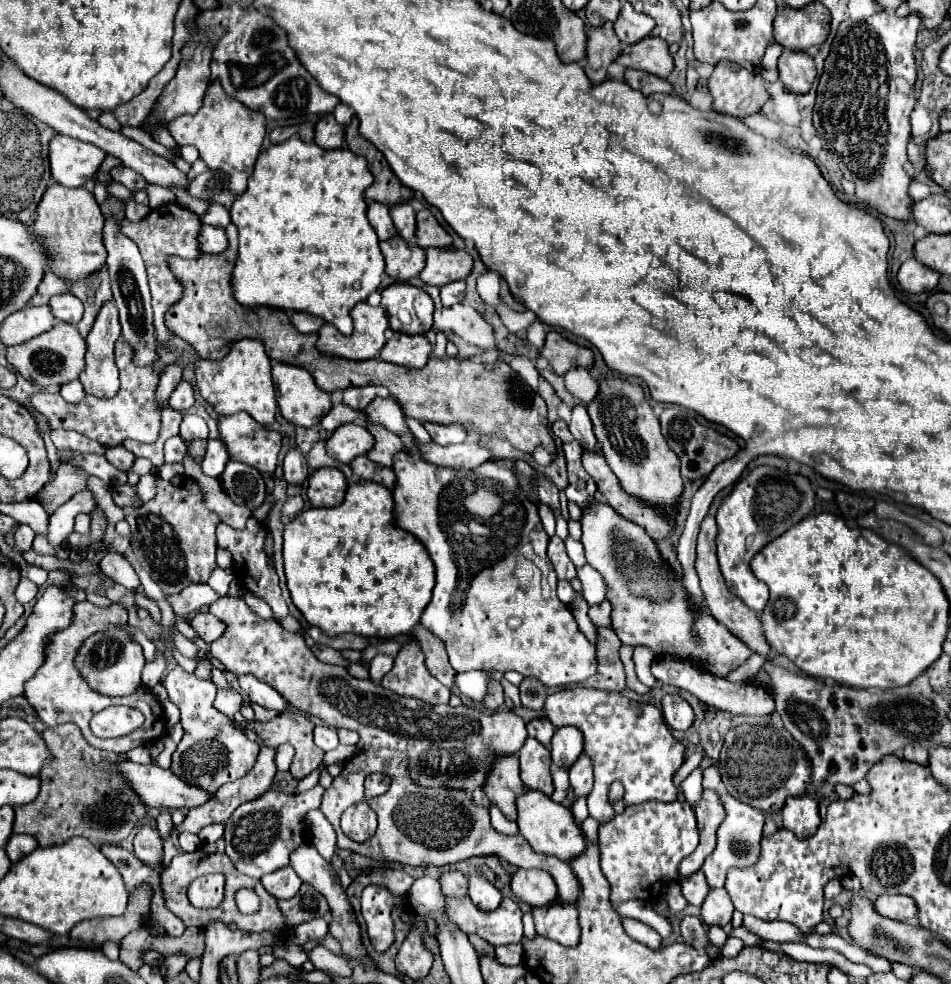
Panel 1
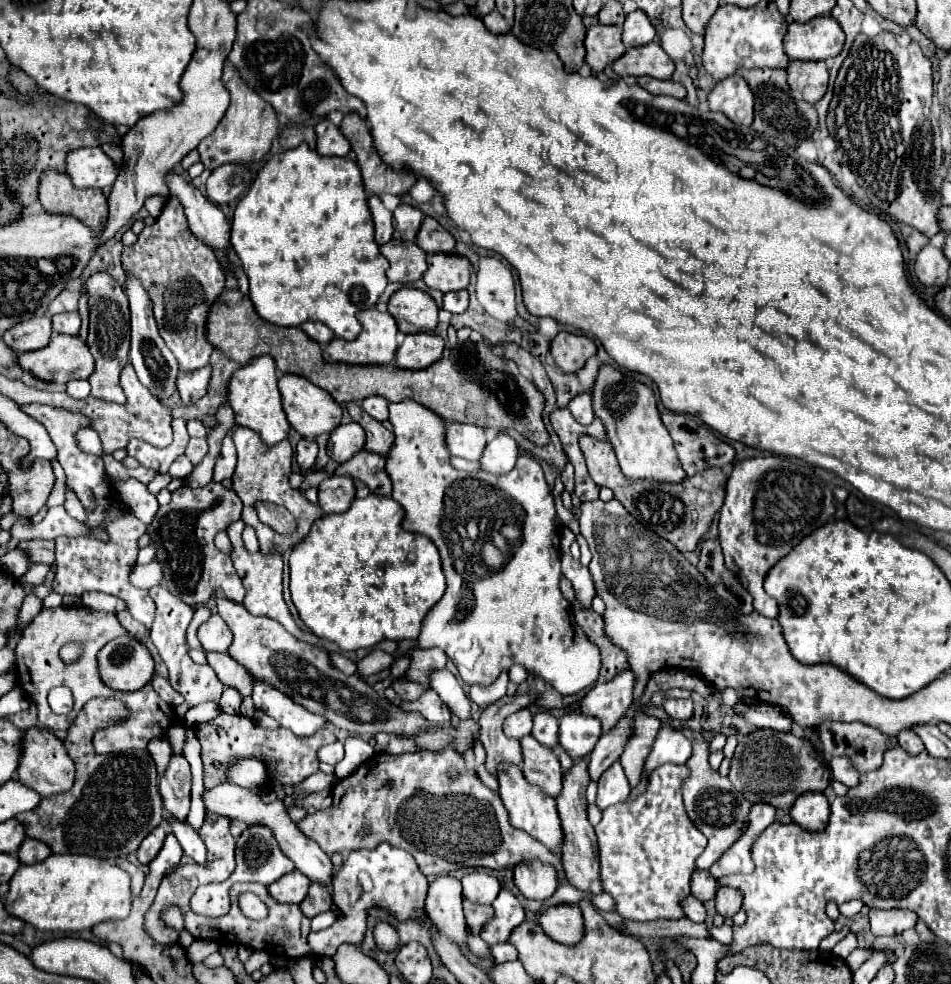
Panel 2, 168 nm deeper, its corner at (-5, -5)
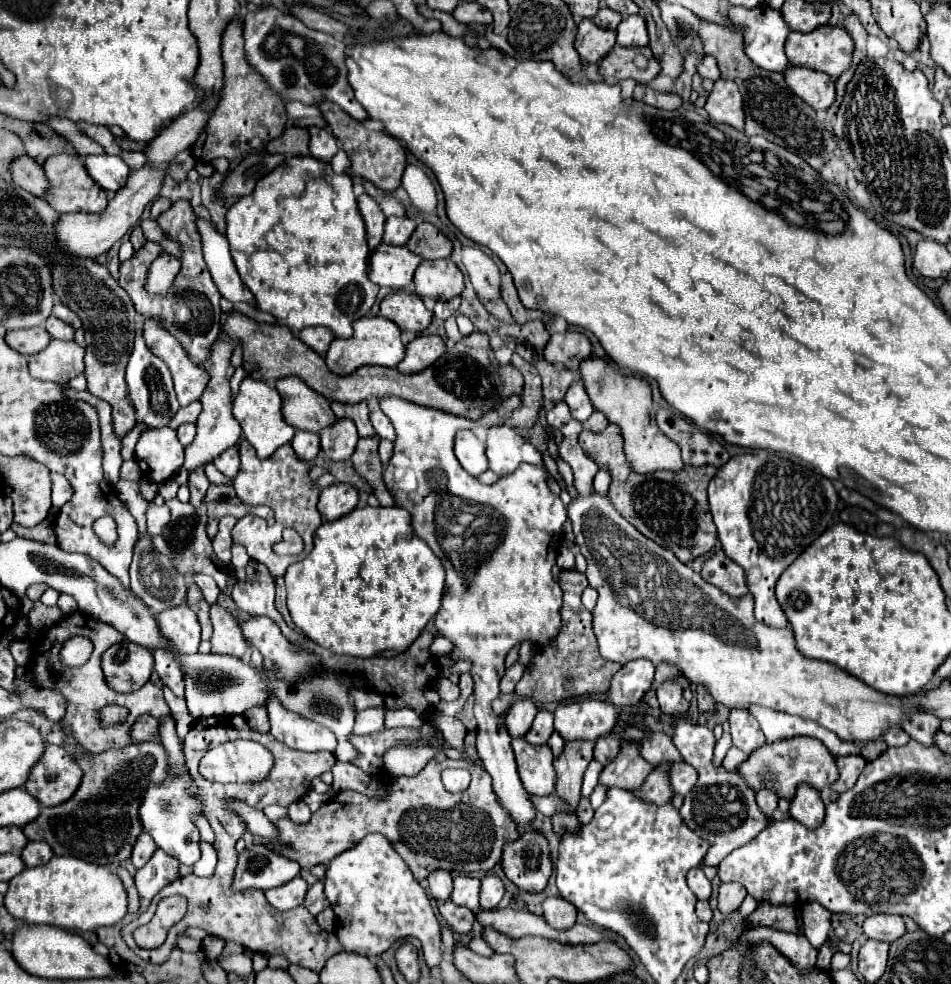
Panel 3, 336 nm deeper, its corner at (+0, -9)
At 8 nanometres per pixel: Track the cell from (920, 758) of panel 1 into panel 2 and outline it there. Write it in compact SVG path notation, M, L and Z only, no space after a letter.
M901 730L901 734L897 734L897 740L899 740L899 746L907 750L911 756L917 756L925 750L925 746L921 744L921 738L913 734L913 730Z

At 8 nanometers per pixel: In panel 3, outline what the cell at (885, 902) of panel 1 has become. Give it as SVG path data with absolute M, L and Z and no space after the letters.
M876 914L864 920L864 934L874 940L882 942L894 942L906 932L904 920L900 916L892 914Z

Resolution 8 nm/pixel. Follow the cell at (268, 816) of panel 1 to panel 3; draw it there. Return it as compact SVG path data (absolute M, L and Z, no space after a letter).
M248 840L246 850L238 858L234 888L236 890L246 890L246 888L270 890L290 882L292 878L298 876L298 872L300 872L298 862L288 860L280 854L274 854L264 846L254 846Z

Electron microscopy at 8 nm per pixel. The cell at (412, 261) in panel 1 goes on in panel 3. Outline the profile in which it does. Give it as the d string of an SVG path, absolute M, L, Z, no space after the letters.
M380 244L370 256L370 280L378 286L388 286L392 290L402 290L412 284L412 276L422 262L420 256L412 254L406 246Z

